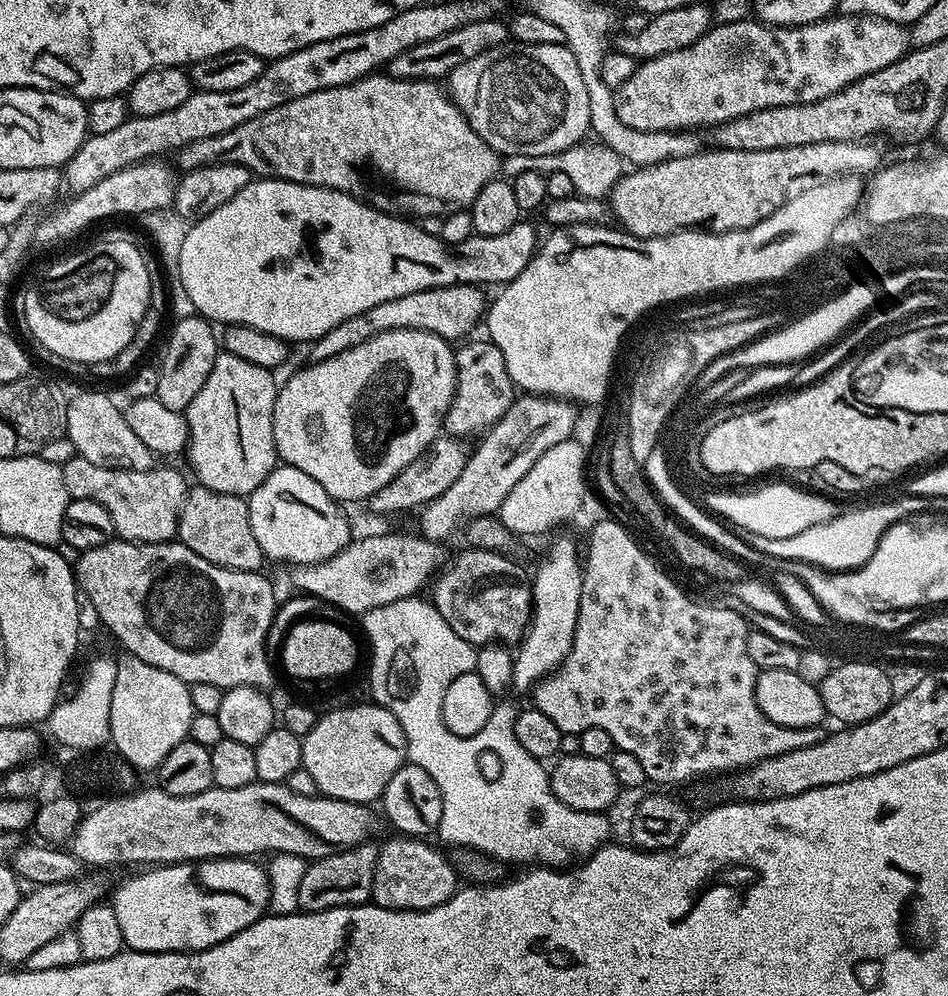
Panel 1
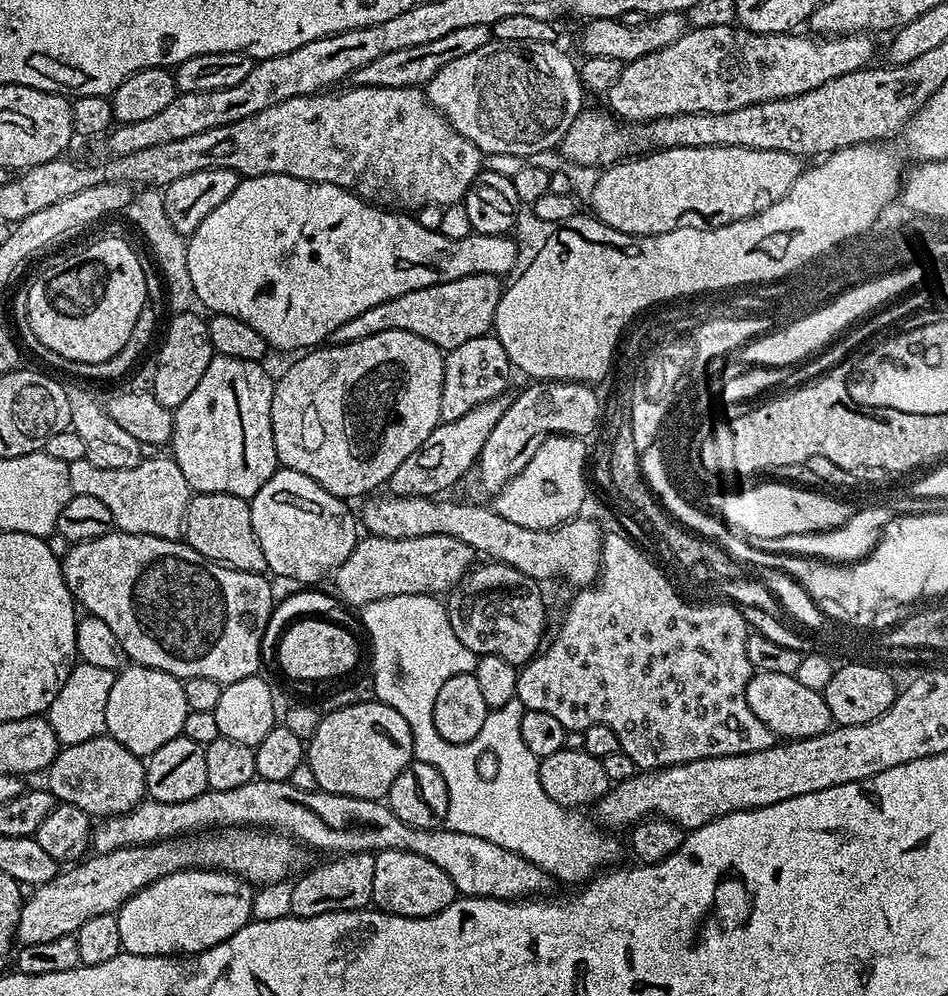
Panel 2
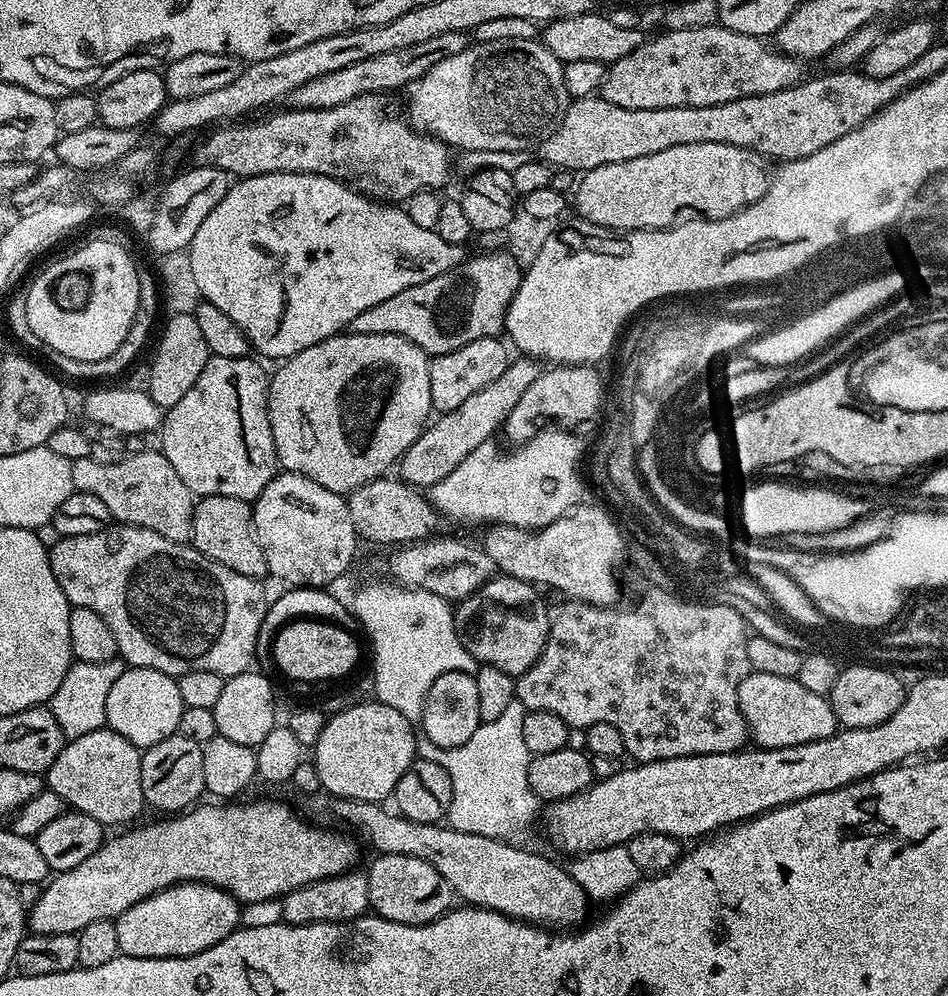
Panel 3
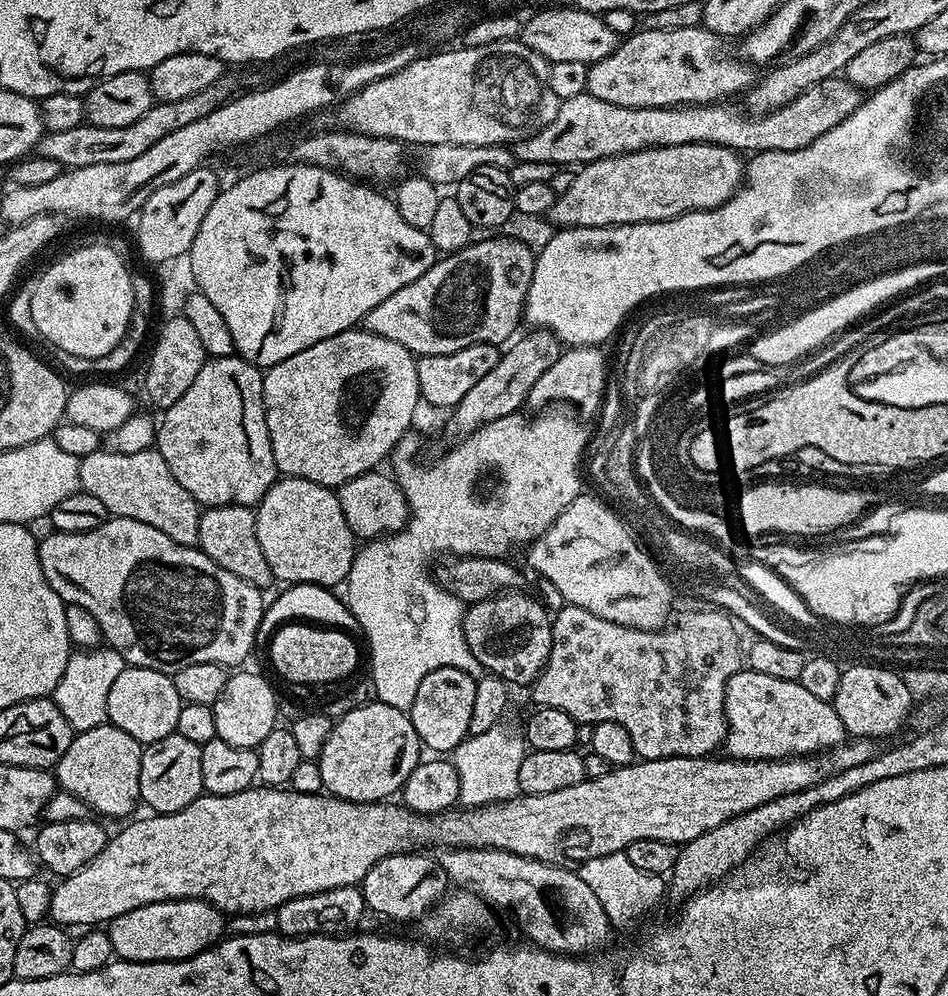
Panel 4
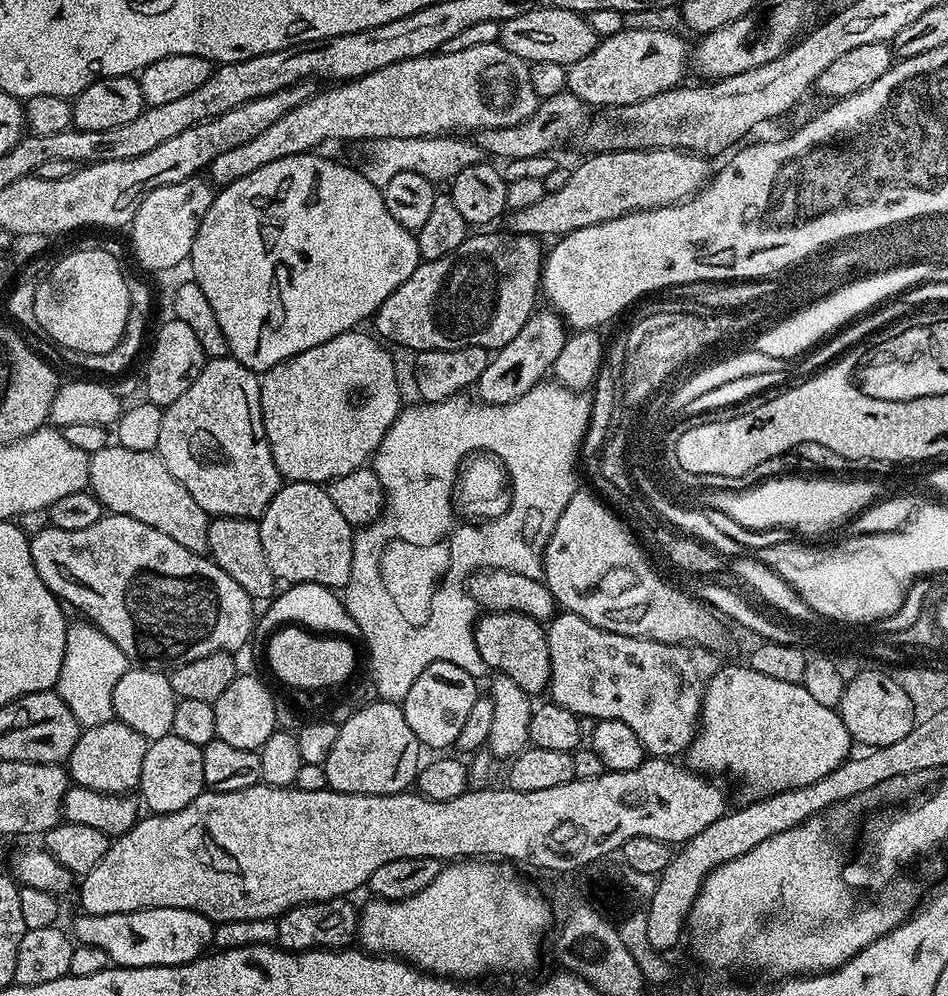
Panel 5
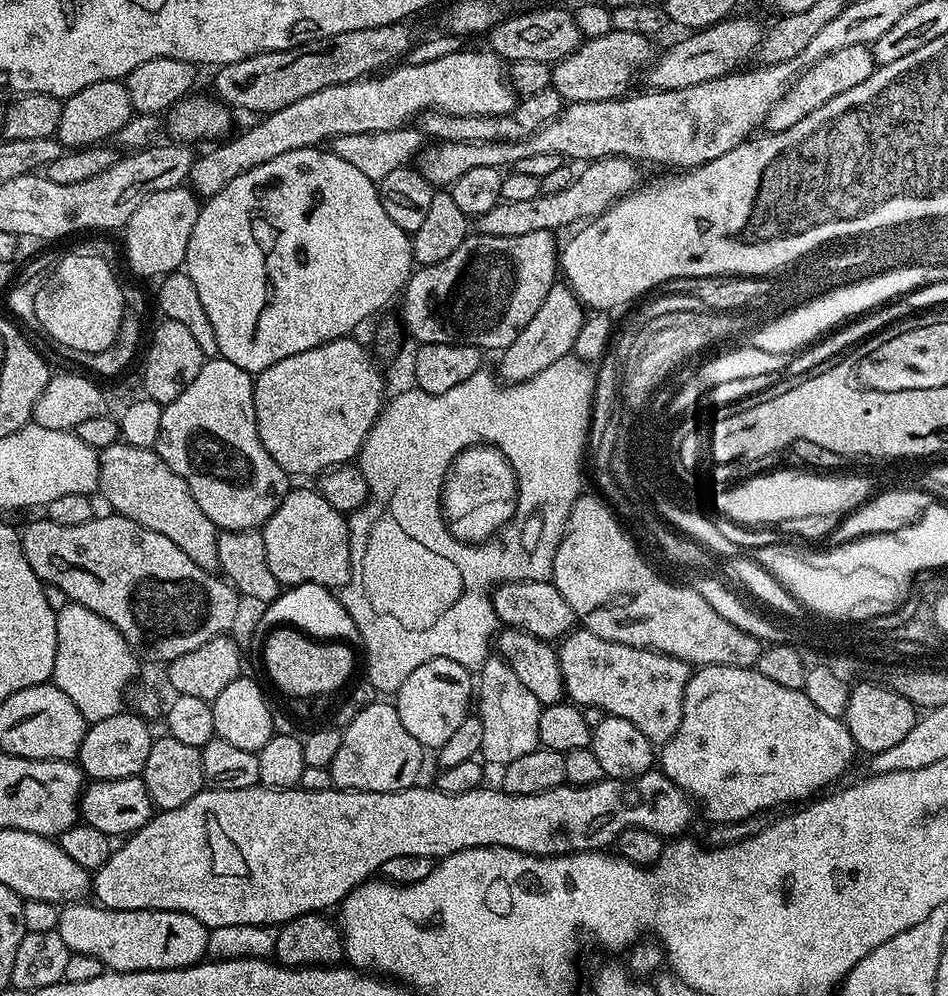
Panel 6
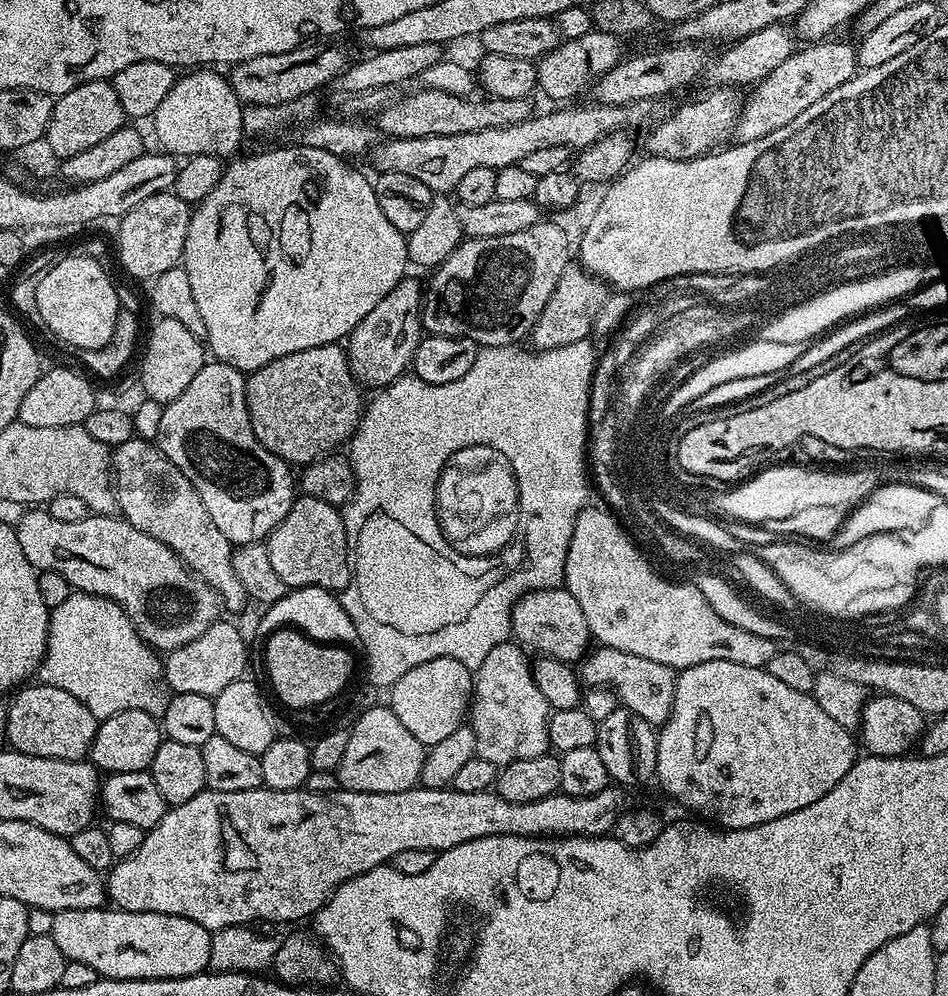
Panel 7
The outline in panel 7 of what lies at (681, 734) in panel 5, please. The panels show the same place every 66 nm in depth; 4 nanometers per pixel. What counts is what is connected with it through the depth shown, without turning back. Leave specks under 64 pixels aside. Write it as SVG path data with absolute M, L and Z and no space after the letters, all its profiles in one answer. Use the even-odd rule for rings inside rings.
M596 646L578 664L578 675L588 688L608 688L623 707L638 718L646 718L653 726L663 726L674 702L677 673L662 662L650 662L650 658L638 658L638 654L626 654L626 650L614 650Z

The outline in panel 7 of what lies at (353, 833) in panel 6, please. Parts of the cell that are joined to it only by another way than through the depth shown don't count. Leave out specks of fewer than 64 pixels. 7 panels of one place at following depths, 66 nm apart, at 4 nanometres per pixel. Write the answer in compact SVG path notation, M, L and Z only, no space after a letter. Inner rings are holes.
M417 786L401 792L309 792L297 790L274 790L259 787L254 790L238 790L237 792L199 792L190 802L171 805L165 811L162 822L158 826L147 829L140 845L129 856L121 856L112 865L106 876L106 896L115 907L122 912L153 912L154 914L174 914L182 918L190 918L190 922L198 922L204 928L215 930L231 924L251 925L252 920L273 920L276 924L288 924L291 920L304 920L315 917L316 911L332 896L336 887L344 884L358 874L366 874L366 870L374 870L380 864L388 864L402 850L430 850L441 853L447 848L462 846L462 842L470 842L474 838L514 834L515 836L543 836L559 838L562 836L602 836L611 833L616 826L616 820L625 811L624 796L616 786L604 788L598 794L589 796L566 796L557 794L547 796L538 802L506 802L495 790L479 792L478 794L462 794L451 786L447 788L426 788Z

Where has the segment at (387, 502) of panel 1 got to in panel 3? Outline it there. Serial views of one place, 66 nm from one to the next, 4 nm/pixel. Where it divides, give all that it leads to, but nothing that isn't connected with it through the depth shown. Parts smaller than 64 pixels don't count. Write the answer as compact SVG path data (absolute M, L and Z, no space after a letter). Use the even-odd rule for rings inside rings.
M516 359L509 363L506 370L502 370L500 378L490 382L490 386L478 390L478 394L470 394L470 398L466 398L466 402L462 402L458 410L437 415L425 427L424 433L400 457L399 479L414 488L430 490L438 482L442 482L442 478L446 478L446 474L450 474L450 470L454 470L454 466L458 466L458 462L466 458L466 454L478 450L478 446L489 443L495 437L492 435L503 429L504 419L510 414L510 410L518 406L522 394L526 394L526 389L542 371L541 365L535 359Z

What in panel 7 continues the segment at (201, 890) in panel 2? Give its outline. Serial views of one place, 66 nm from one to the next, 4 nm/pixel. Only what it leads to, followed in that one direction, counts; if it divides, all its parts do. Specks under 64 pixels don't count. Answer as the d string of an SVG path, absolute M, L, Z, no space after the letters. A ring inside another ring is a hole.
M115 906L55 913L51 936L64 959L86 962L106 980L169 980L196 976L210 962L212 932L190 918L122 912Z

